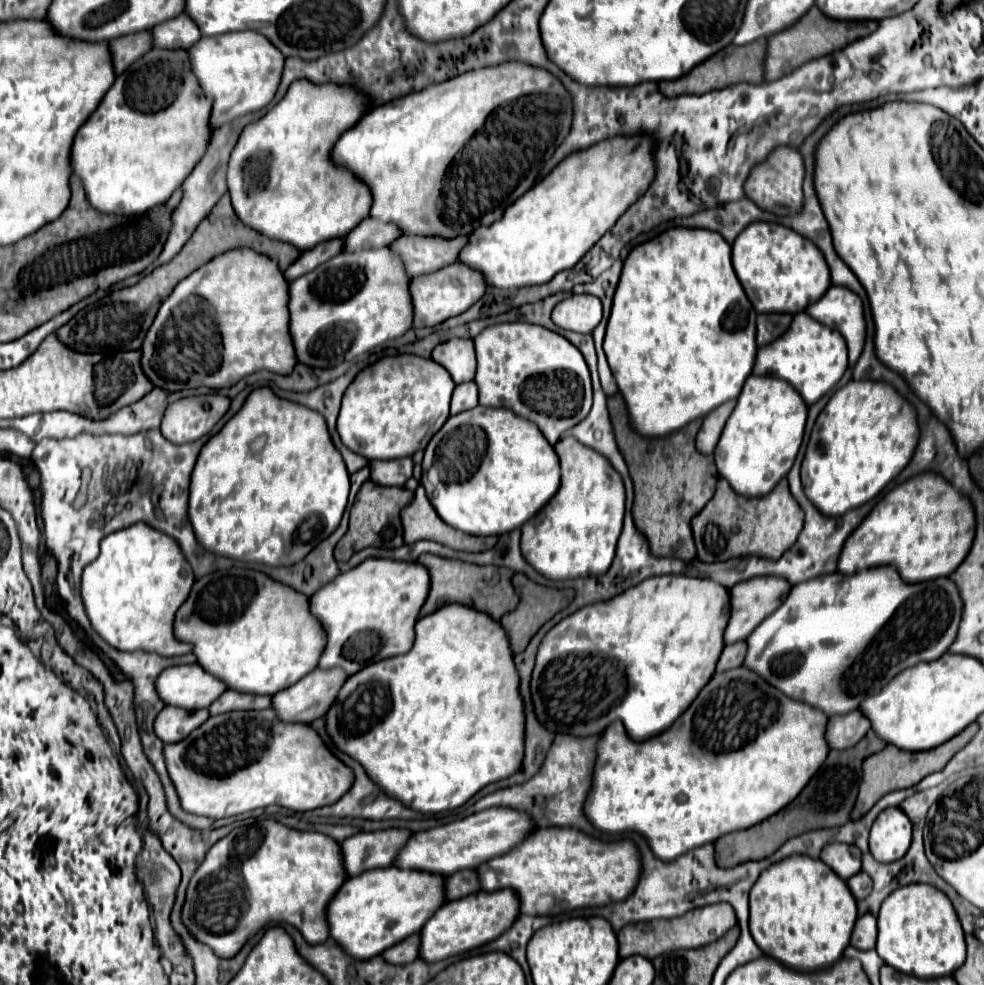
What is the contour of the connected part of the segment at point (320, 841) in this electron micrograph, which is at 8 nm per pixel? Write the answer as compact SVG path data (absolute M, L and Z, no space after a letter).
M258 820L256 824L234 828L226 838L218 840L208 850L208 854L204 856L202 864L198 866L198 870L194 872L188 884L180 918L182 918L182 924L198 942L210 946L214 954L222 958L234 958L240 952L240 948L262 926L270 922L292 924L302 932L302 936L306 936L308 944L320 944L322 940L328 938L328 924L324 916L326 906L336 894L336 890L344 884L344 880L346 880L346 872L342 868L338 842L318 832L298 832L274 820Z

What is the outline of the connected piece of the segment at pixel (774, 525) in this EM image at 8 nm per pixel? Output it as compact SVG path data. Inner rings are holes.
M720 478L714 498L692 520L698 560L706 564L726 562L742 556L760 556L778 560L788 548L796 544L802 528L804 528L804 512L792 498L786 478L780 480L780 484L762 498L738 496L730 488L730 484L724 478Z

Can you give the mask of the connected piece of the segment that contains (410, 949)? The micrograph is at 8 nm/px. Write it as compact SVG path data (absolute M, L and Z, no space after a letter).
M412 934L406 940L402 940L400 944L382 952L382 958L388 964L410 964L410 960L416 960L416 956L418 956L418 944L420 944L418 934Z

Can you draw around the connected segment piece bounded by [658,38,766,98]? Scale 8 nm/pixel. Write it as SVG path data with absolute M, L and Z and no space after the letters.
M760 38L760 40L756 40L752 44L744 44L744 46L730 44L728 50L722 50L716 56L710 56L708 60L704 60L702 64L692 68L686 76L682 76L678 80L670 80L670 82L660 82L658 88L664 96L674 98L674 96L682 96L682 94L706 94L712 90L722 90L730 84L740 84L740 82L760 84L762 76L764 76L764 68L762 68L764 54L766 54L766 38Z

